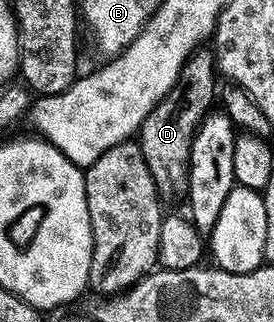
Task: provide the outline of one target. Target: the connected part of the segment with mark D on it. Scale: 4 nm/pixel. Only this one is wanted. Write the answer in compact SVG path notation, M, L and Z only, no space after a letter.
M195 52L182 66L178 82L170 89L165 98L161 98L148 112L144 124L137 132L136 141L148 164L148 171L157 186L161 199L172 196L183 197L188 191L189 150L192 148L194 134L203 118L211 111L216 102L216 62L203 52Z

